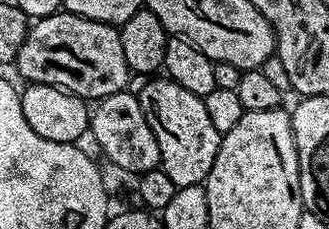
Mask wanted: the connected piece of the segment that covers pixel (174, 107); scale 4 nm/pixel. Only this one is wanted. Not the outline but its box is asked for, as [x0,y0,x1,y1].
[137,80,221,187]

